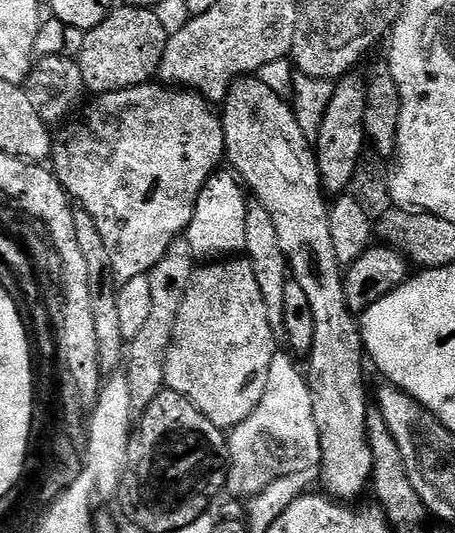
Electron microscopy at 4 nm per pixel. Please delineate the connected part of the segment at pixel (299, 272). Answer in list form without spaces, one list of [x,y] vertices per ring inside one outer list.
[[[240,78],[235,82],[236,85],[233,83],[227,89],[229,92],[224,100],[224,112],[222,108],[226,160],[227,163],[232,163],[231,171],[239,177],[243,187],[256,195],[253,196],[255,203],[261,204],[266,214],[274,218],[274,230],[278,230],[278,246],[282,246],[282,254],[286,254],[288,259],[291,279],[298,286],[302,286],[306,293],[306,302],[310,302],[310,314],[314,318],[314,338],[310,341],[306,353],[306,375],[312,391],[314,422],[320,439],[318,484],[319,487],[324,487],[321,489],[332,499],[352,502],[355,496],[363,494],[364,488],[366,492],[372,478],[372,452],[368,449],[370,392],[368,396],[364,389],[364,340],[360,336],[357,317],[348,309],[344,293],[344,272],[340,260],[334,254],[334,240],[330,238],[330,204],[326,199],[324,185],[320,183],[320,171],[313,145],[301,130],[293,105],[264,86],[257,78]]]

